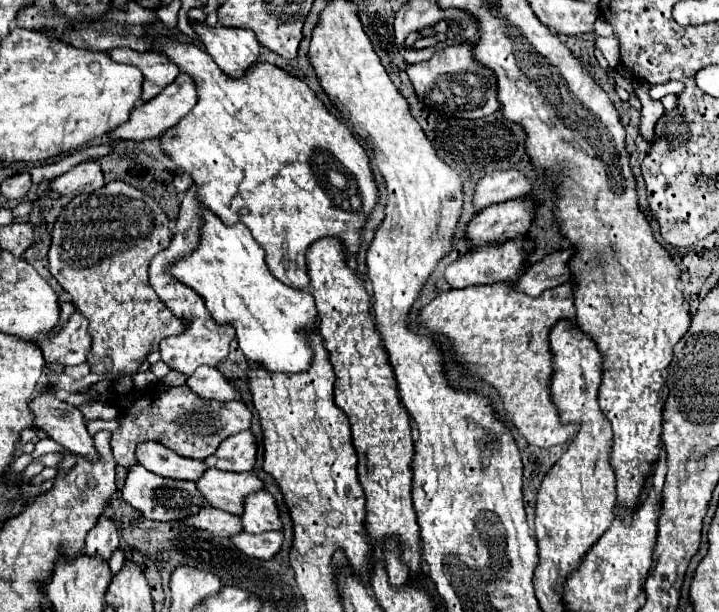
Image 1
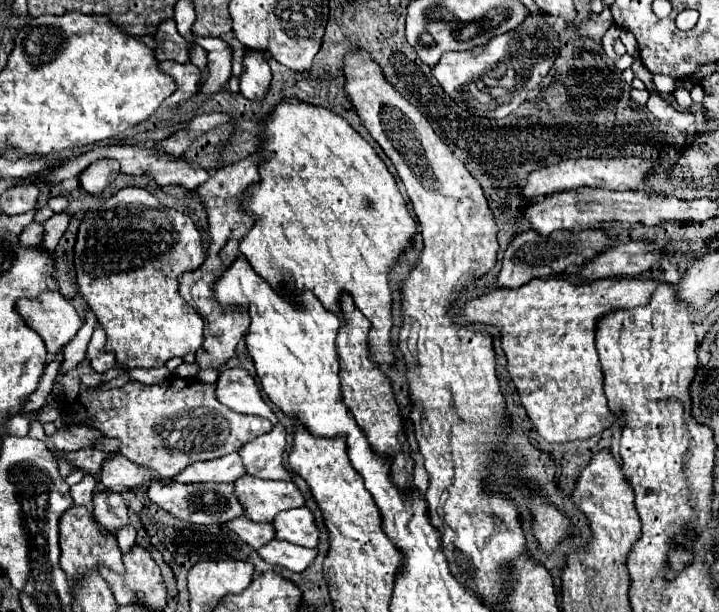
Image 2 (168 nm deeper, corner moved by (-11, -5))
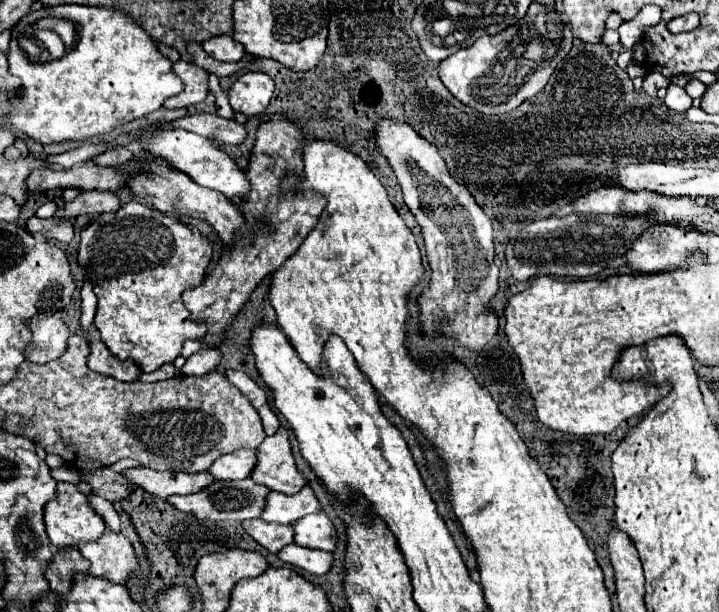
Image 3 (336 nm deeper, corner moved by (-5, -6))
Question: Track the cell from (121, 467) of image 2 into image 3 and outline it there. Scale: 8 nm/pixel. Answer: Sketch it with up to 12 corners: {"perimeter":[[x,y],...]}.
{"perimeter":[[131,468],[123,476],[167,500],[215,482],[209,472]]}

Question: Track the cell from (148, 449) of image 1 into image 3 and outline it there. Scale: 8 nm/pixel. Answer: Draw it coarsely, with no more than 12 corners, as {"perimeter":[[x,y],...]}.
{"perimeter":[[257,450],[221,456],[209,472],[217,480],[249,478]]}

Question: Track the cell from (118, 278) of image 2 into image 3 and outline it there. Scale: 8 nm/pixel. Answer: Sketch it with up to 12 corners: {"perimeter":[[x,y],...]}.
{"perimeter":[[145,204],[95,216],[95,326],[153,372],[203,338],[181,294],[213,246]]}

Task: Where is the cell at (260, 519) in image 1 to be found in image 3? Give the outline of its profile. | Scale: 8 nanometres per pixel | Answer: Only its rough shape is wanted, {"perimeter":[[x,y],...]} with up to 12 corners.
{"perimeter":[[327,514],[293,524],[295,544],[335,552],[337,530]]}

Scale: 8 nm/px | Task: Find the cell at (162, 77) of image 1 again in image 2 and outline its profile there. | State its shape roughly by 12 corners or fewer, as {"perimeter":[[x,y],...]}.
{"perimeter":[[159,63],[177,89],[167,101],[181,103],[199,91],[201,73],[191,63]]}

